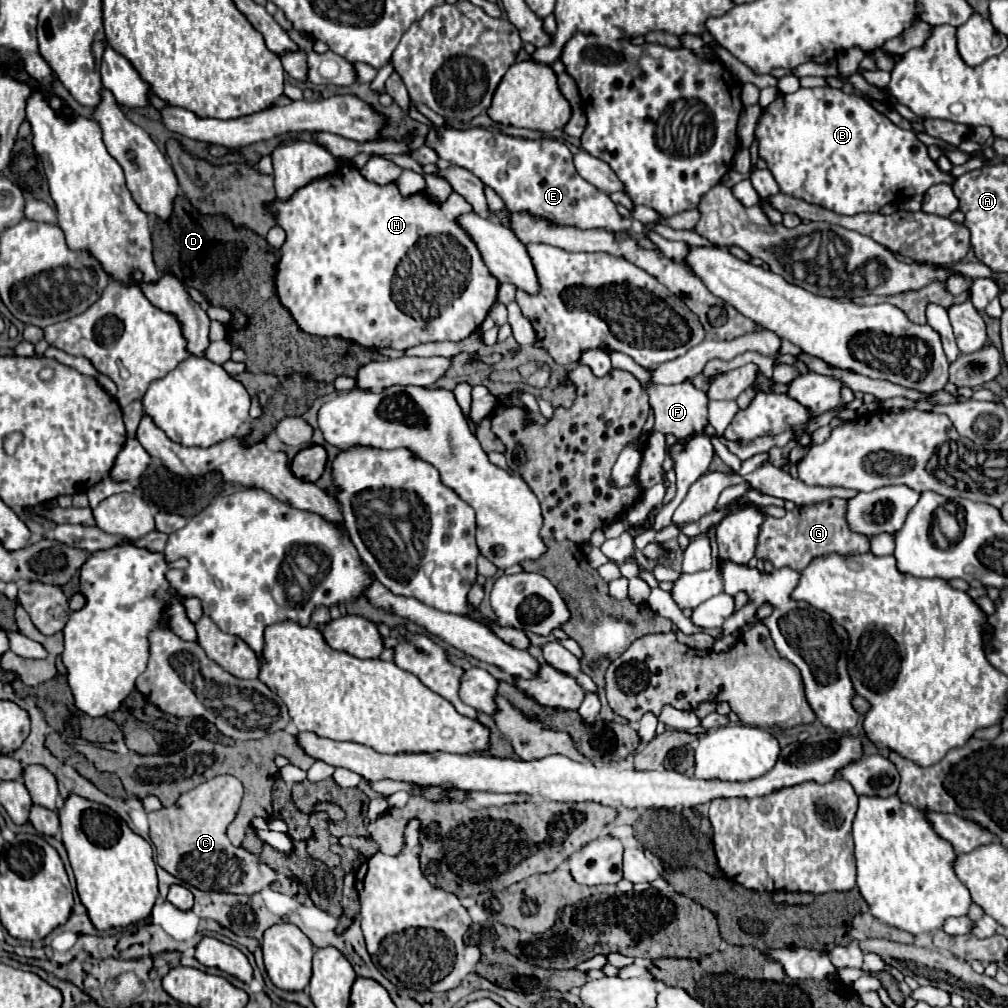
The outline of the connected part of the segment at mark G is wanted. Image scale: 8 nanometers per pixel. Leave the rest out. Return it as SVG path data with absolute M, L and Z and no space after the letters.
M832 498L814 506L798 506L794 512L788 512L784 518L768 516L762 524L762 534L758 536L756 556L762 560L770 560L774 568L792 568L804 570L814 558L840 554L840 556L856 556L866 554L870 550L870 542L860 534L850 534L846 530L842 498Z

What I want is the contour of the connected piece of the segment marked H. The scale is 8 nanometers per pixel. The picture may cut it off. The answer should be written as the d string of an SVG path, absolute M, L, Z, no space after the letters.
M350 162L338 166L336 172L326 174L326 176L318 176L314 178L310 184L306 184L304 188L298 188L288 200L272 200L266 204L266 210L274 216L276 224L286 232L286 240L280 248L282 256L276 264L276 274L274 274L274 284L278 286L278 298L280 302L290 310L290 314L294 314L296 324L300 326L300 330L304 330L306 334L314 334L314 336L338 336L344 340L352 340L360 346L366 348L394 348L394 350L406 350L410 346L418 346L422 342L436 342L436 340L464 340L468 338L472 332L476 332L480 328L480 324L484 322L484 318L488 316L492 304L498 300L498 278L494 278L488 270L488 266L482 260L480 250L476 248L474 240L466 234L466 230L458 224L458 218L462 214L472 212L470 202L466 202L466 198L462 198L458 192L452 192L444 202L436 202L432 200L426 192L416 192L410 196L402 196L396 182L390 184L374 184L370 180L366 180L358 168L354 168Z

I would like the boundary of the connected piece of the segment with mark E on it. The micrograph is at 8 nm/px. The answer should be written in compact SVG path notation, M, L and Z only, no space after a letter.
M466 128L440 134L430 130L426 144L434 148L440 158L474 172L504 200L510 212L526 212L536 220L550 222L550 226L574 226L580 230L602 228L614 234L622 232L632 236L630 218L620 216L608 194L586 182L576 172L570 148L558 138L526 140L498 130Z

